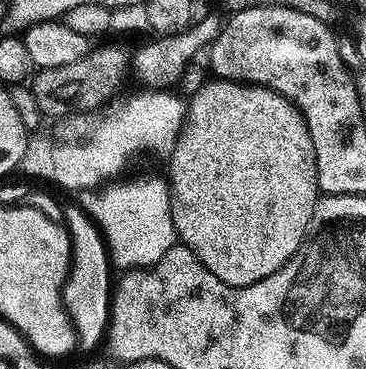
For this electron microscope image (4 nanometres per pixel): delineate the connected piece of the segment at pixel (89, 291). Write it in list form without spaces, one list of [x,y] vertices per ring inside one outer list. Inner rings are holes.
[[[74,204],[64,209],[63,224],[71,241],[70,270],[62,286],[62,304],[74,325],[77,348],[92,350],[105,338],[109,326],[110,298],[112,296],[112,267],[109,254],[98,226],[89,216]]]

